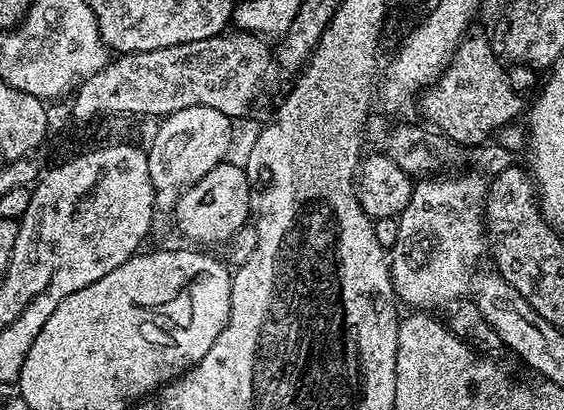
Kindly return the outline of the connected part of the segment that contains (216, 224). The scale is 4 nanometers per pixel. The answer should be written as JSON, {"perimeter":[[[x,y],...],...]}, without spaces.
{"perimeter":[[[230,164],[212,167],[204,179],[188,186],[174,204],[172,216],[179,231],[195,246],[214,247],[210,245],[218,245],[221,241],[229,243],[251,220],[250,180],[241,164]]]}

